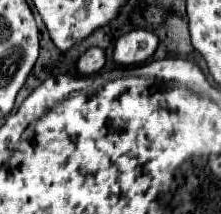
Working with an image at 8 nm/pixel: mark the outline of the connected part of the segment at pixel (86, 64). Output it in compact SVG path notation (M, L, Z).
M92 47L84 55L80 55L80 59L76 61L76 71L78 75L94 75L102 69L104 61L106 61L104 51L98 47Z

